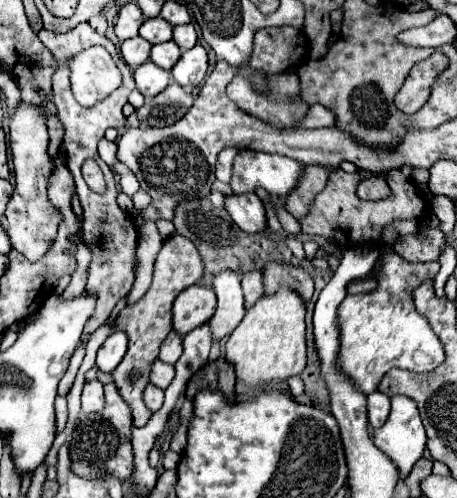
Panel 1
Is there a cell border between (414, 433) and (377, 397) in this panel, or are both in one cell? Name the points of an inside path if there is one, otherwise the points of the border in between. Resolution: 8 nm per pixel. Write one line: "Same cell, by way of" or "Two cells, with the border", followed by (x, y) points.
Two cells, with the border (375, 429), (378, 429), (380, 428), (380, 426), (383, 426), (386, 423), (388, 416), (390, 415), (390, 397)

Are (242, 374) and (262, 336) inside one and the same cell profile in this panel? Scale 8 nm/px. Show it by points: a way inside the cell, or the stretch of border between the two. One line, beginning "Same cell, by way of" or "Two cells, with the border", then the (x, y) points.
Same cell, by way of (258, 356)

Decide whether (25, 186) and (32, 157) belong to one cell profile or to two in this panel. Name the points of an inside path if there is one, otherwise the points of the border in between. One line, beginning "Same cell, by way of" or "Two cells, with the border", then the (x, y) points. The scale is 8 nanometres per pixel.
Same cell, by way of (31, 172)

